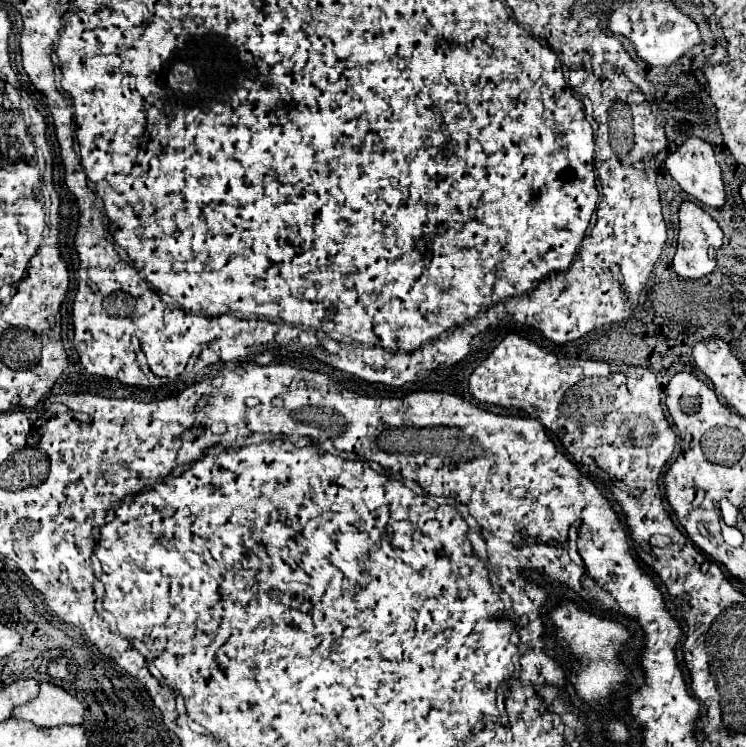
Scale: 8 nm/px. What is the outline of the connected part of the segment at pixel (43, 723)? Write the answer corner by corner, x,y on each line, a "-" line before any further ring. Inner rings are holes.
42,682
38,698
34,698
24,706
18,706
12,716
18,720
32,722
40,728
82,724
84,706
76,698
72,698
64,688
50,682

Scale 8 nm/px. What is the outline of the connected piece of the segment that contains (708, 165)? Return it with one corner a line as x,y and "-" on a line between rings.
692,136
688,138
676,152
672,152
666,160
664,160
664,168
666,172
680,184
680,188
690,194
696,202
704,204
704,206
712,206
712,208
722,208
726,202
726,192
724,192
724,184
722,184
722,170
714,158
714,148

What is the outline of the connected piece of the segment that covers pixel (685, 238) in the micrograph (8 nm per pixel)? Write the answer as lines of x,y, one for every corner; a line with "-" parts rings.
694,202
680,204
678,220
680,220
680,230
678,230
678,248
676,248
676,256
674,256
674,270
680,278
698,280
698,278
710,274
716,266
716,252
722,246
722,230
720,230
718,222

